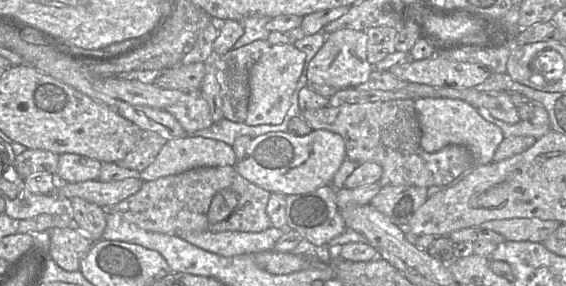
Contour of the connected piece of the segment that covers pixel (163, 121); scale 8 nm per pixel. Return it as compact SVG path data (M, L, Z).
M122 103L117 113L143 131L153 131L167 140L186 137L186 131L168 111L149 106Z

